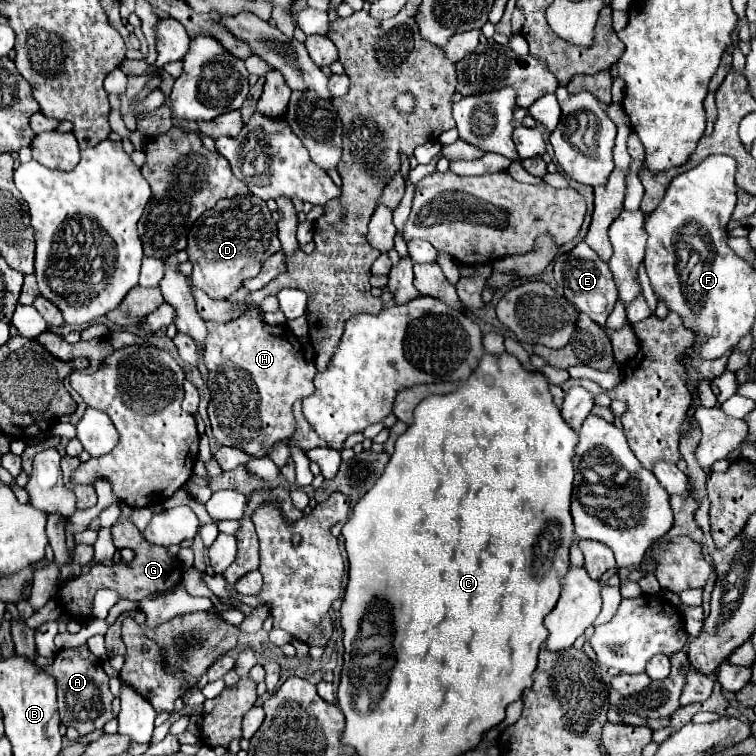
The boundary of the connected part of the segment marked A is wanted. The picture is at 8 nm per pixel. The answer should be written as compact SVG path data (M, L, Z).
M87 644L59 650L55 656L55 662L47 668L47 672L53 674L57 680L61 722L65 726L73 726L79 732L79 736L87 736L93 730L103 728L113 718L113 712L111 712L113 694L109 690L109 678L103 672L101 660L89 652Z

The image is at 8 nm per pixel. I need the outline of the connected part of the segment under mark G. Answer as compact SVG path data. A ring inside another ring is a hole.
M125 506L123 510L123 548L135 548L135 558L131 560L131 564L93 564L89 566L85 572L81 572L81 576L71 578L65 582L65 586L59 588L59 604L61 608L77 620L87 620L89 618L89 610L93 604L93 596L97 590L107 588L107 590L115 590L121 598L125 600L141 600L147 598L153 592L165 592L175 588L181 582L181 562L177 560L177 556L169 556L167 548L163 546L147 546L145 538L141 538L141 534L137 532L137 528L131 524L131 520L127 518L131 516L131 508Z

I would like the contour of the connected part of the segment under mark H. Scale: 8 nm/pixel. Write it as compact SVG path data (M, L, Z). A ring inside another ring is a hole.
M247 312L233 322L219 324L207 322L207 338L205 338L205 366L209 370L209 420L213 426L213 436L221 446L239 448L253 458L263 458L271 452L275 442L287 440L295 432L295 418L293 418L293 402L313 394L313 378L315 378L315 364L305 360L303 346L297 336L287 326L269 326L263 322L261 312ZM257 418L257 426L251 420Z

